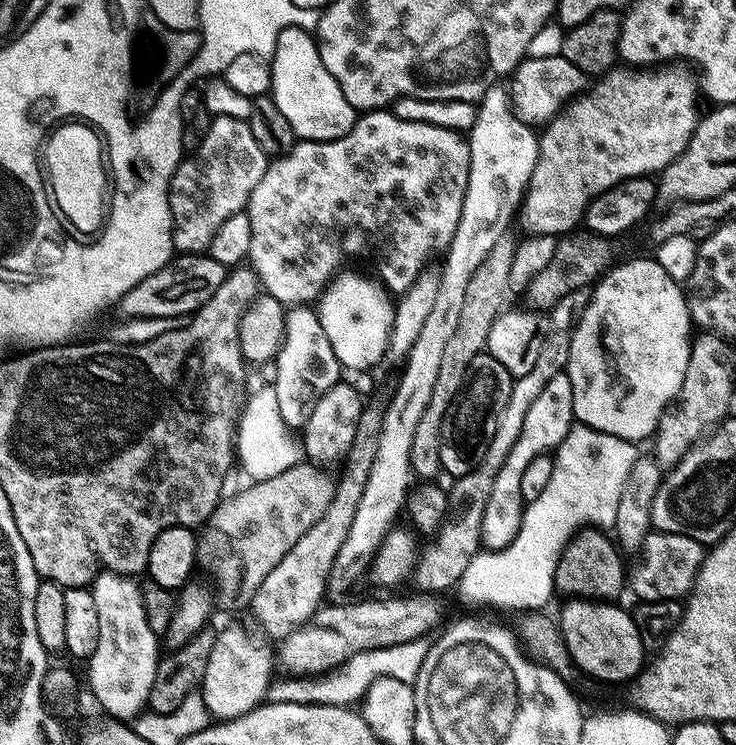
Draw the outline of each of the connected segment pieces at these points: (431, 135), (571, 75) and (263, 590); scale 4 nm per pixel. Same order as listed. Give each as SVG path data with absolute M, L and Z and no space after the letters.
M368 110L357 119L356 125L342 138L337 140L300 140L287 151L287 154L273 159L262 174L262 182L254 186L254 194L248 199L246 209L250 218L250 250L248 260L256 273L260 287L267 295L272 296L279 304L285 306L308 306L319 301L325 289L332 283L338 270L351 256L360 260L372 260L376 267L379 283L389 293L403 294L409 292L417 280L425 275L428 263L432 259L447 252L454 238L454 230L458 230L458 218L462 218L462 202L466 198L466 186L470 178L470 150L467 139L461 133L422 122L406 122L398 118L391 110Z
M559 55L544 58L527 57L521 60L510 77L508 89L513 109L520 110L517 118L529 126L544 126L564 112L589 84L589 77L585 76L582 70L578 70L574 62L566 62L566 58Z
M366 406L358 418L358 431L354 433L354 446L350 448L343 461L344 473L341 474L340 480L338 478L335 481L336 493L332 496L326 514L322 514L322 518L318 518L318 522L314 522L314 526L310 526L310 530L306 530L306 534L302 538L298 538L298 543L290 550L290 554L286 554L286 558L282 558L282 562L278 562L278 566L274 566L274 570L270 570L270 574L266 574L262 586L258 586L250 605L250 612L256 615L261 630L266 635L273 636L274 641L282 641L296 628L307 623L320 608L324 600L322 599L324 592L329 591L328 576L338 558L338 550L342 550L342 542L346 542L346 534L350 534L350 522L354 522L354 510L358 510L362 490L366 490L366 478L370 474L370 466L374 466L374 454L378 454L378 438L381 430L382 422L378 412L375 412L372 406Z

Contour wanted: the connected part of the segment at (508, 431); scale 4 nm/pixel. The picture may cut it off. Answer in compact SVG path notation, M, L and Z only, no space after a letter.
M587 291L571 292L560 299L547 313L546 320L550 330L546 338L542 338L542 346L538 350L538 362L527 374L515 377L512 381L512 393L510 402L506 402L506 410L502 410L502 418L498 418L498 427L494 430L494 438L490 438L490 446L482 458L482 462L470 474L455 477L453 488L450 488L450 511L445 519L443 527L432 544L423 549L416 563L414 581L421 588L421 593L444 592L447 588L455 589L462 578L462 570L481 551L480 539L485 539L484 515L486 514L486 502L490 502L490 490L494 490L494 482L510 454L514 450L514 442L522 434L522 425L526 423L526 414L530 406L542 390L546 390L546 382L554 378L554 374L565 371L570 358L570 342L572 341L572 329L576 321L584 313L584 305L590 299Z

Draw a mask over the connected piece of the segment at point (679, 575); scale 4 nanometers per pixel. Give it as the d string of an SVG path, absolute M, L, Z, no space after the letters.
M653 530L649 532L646 539L644 539L644 546L639 553L640 565L636 569L631 569L630 572L630 592L637 597L637 601L643 602L645 600L680 600L687 597L692 590L692 585L696 582L696 575L700 573L700 567L704 562L706 555L705 545L699 544L694 538L683 535L679 532L661 532Z

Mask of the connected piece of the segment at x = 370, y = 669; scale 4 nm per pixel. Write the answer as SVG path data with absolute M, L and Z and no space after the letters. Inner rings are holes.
M429 635L414 639L408 643L382 649L370 649L360 652L348 659L340 667L322 675L307 677L284 676L273 679L265 699L271 704L318 704L350 706L363 699L370 685L382 677L390 677L403 684L414 684L417 672L429 652L431 644Z

